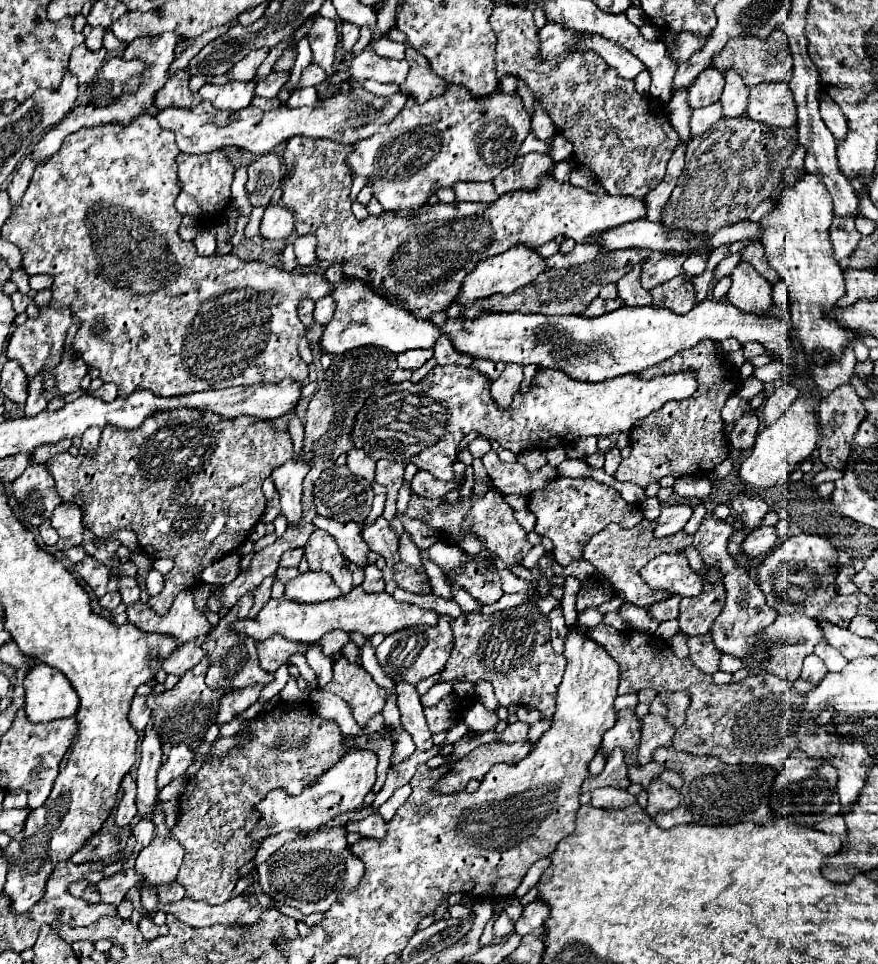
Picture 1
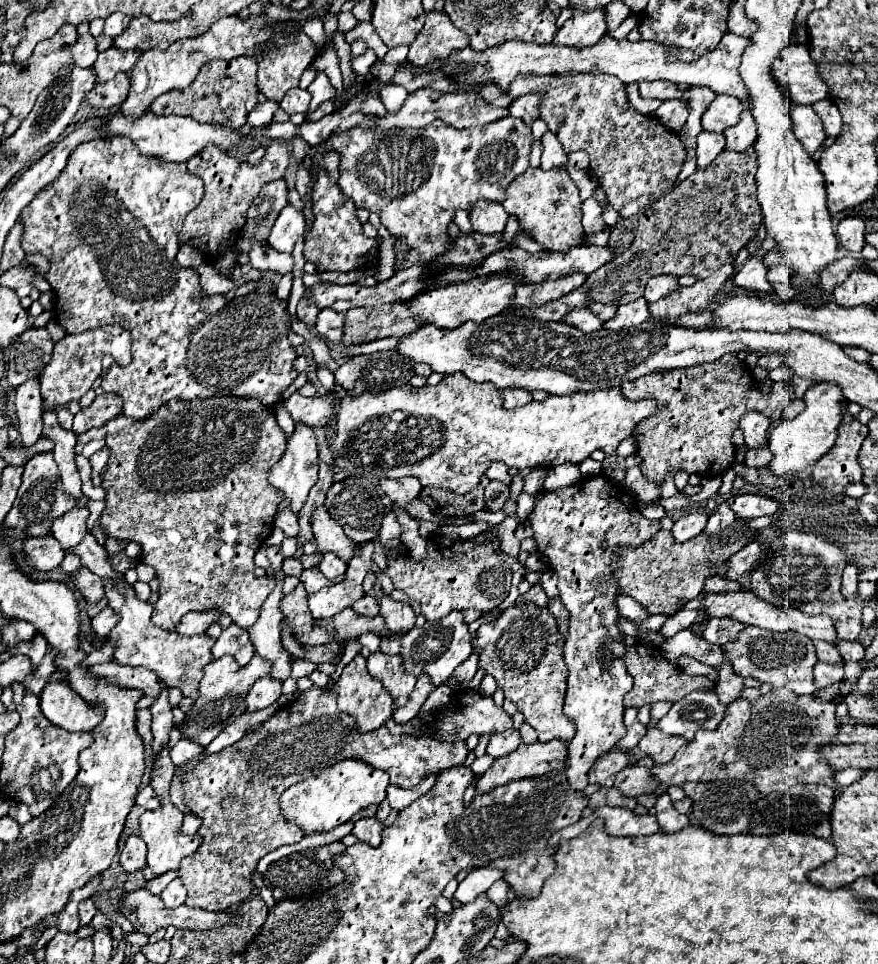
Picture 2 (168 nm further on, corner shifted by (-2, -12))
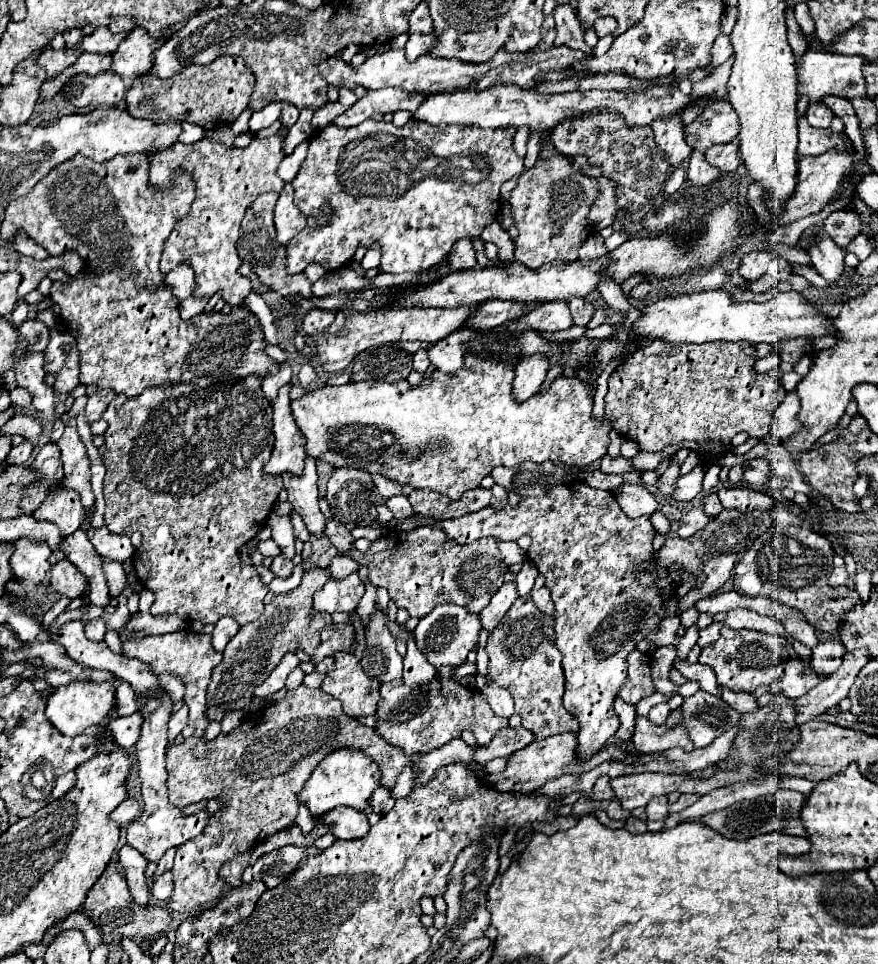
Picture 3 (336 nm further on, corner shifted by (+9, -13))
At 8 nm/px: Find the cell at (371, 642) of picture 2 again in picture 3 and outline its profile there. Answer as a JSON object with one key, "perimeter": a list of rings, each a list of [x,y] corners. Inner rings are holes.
{"perimeter":[[[368,584],[366,592],[364,592],[364,596],[362,596],[362,600],[360,600],[358,608],[356,608],[356,614],[358,614],[364,630],[366,630],[366,624],[370,620],[372,612],[374,612],[374,604],[376,604],[376,588],[372,584]]]}

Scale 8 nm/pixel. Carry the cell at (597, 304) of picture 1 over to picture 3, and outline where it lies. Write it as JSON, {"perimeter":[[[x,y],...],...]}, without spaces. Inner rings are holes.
{"perimeter":[[[544,302],[530,306],[530,310],[520,318],[510,322],[510,330],[540,330],[540,332],[560,332],[570,328],[574,322],[570,318],[570,308],[566,302]]]}

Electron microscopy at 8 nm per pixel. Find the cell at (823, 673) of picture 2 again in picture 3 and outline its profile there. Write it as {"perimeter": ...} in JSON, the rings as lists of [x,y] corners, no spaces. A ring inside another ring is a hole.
{"perimeter":[[[822,642],[812,650],[812,658],[810,658],[810,670],[814,674],[818,674],[820,678],[826,678],[830,674],[834,674],[834,670],[838,670],[842,656],[844,656],[846,648],[840,642]]]}

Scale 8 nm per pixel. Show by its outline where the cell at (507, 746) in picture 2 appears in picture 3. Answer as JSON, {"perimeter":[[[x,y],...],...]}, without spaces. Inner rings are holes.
{"perimeter":[[[304,684],[290,690],[284,700],[246,714],[242,724],[230,734],[218,734],[210,742],[204,738],[188,738],[182,744],[172,744],[166,750],[166,788],[170,802],[182,808],[192,802],[216,798],[222,808],[210,816],[202,834],[178,846],[172,866],[174,892],[168,900],[168,908],[194,914],[196,910],[202,912],[216,906],[224,898],[222,890],[226,886],[220,878],[222,864],[276,832],[292,828],[300,806],[296,794],[302,790],[318,762],[340,748],[362,750],[370,756],[380,766],[382,786],[390,790],[404,766],[414,770],[414,788],[418,788],[430,782],[436,770],[450,762],[474,762],[478,746],[468,746],[462,738],[454,738],[426,754],[408,756],[404,750],[398,750],[398,746],[388,744],[374,728],[362,726],[358,720],[346,716],[340,702],[330,694]]]}

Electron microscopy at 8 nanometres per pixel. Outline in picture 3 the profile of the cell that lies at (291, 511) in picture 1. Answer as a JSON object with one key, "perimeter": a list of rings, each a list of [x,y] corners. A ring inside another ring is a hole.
{"perimeter":[[[290,384],[282,386],[278,390],[278,398],[274,402],[274,450],[270,460],[264,464],[264,474],[294,474],[300,476],[304,470],[306,460],[306,438],[302,438],[302,432],[298,430],[292,410],[290,410],[290,398],[288,398]]]}

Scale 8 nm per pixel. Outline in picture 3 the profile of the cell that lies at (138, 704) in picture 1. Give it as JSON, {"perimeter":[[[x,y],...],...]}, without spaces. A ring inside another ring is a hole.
{"perimeter":[[[134,712],[132,716],[124,716],[124,718],[112,718],[108,722],[108,730],[112,732],[114,740],[118,746],[130,750],[136,746],[138,738],[140,738],[140,728],[142,728],[142,714]]]}

